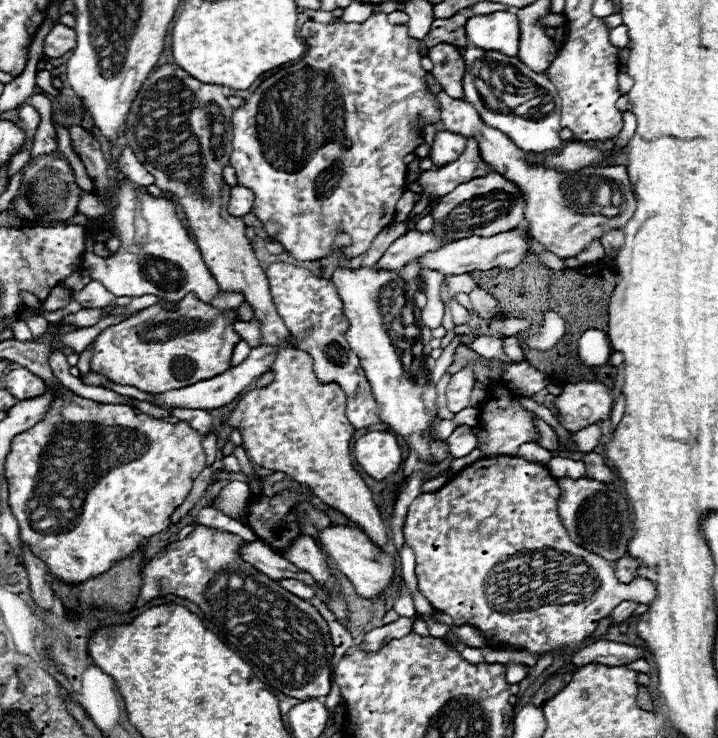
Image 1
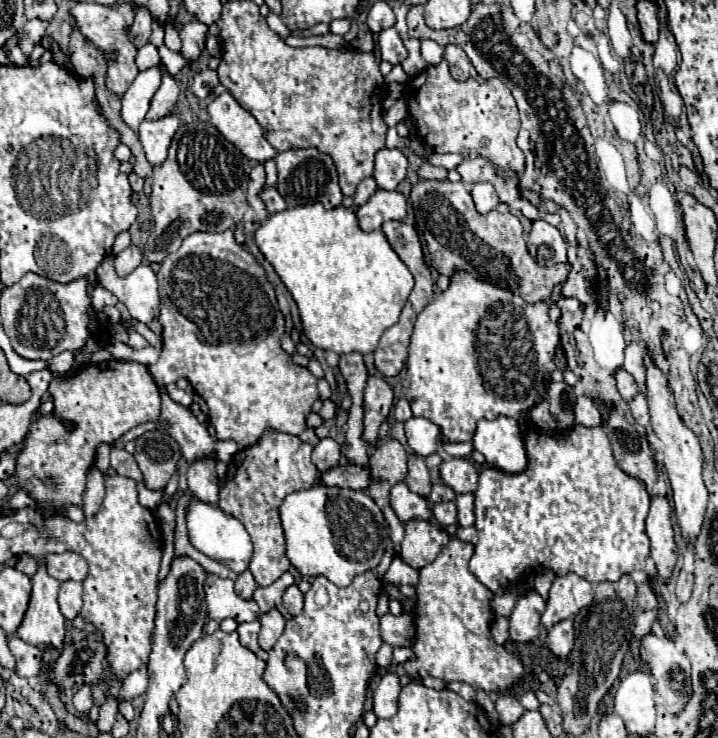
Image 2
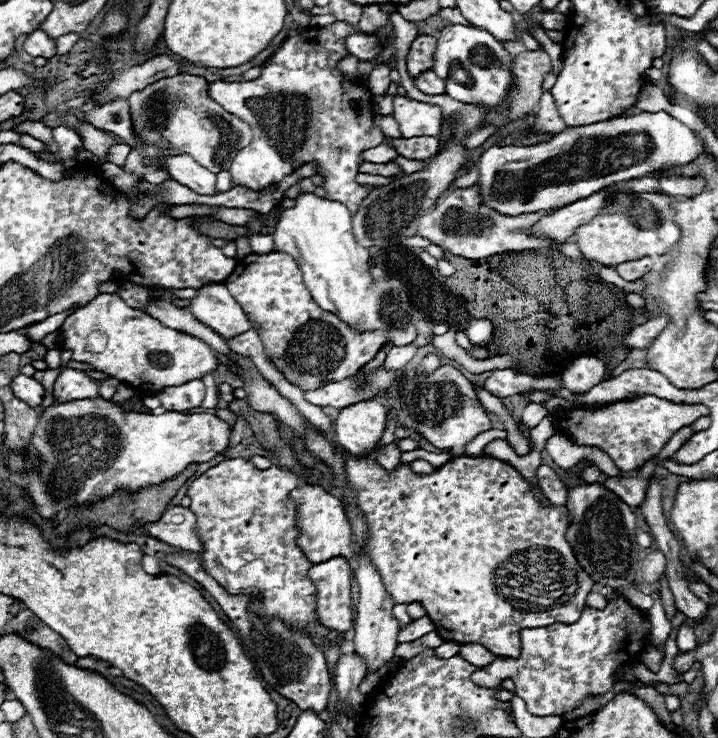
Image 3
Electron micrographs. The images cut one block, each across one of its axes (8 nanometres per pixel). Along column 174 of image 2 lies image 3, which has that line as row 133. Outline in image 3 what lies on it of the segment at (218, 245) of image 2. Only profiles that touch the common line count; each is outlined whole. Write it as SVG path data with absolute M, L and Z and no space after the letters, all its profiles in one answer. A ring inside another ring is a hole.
M334 22L328 26L314 26L314 28L302 28L296 36L290 36L282 48L270 58L270 64L262 70L260 78L250 82L212 82L210 84L210 96L214 102L224 106L226 112L238 116L240 120L248 122L252 128L252 142L242 148L230 168L232 184L244 186L248 190L260 192L262 188L278 184L284 176L292 174L296 168L316 162L318 174L324 178L320 184L326 190L328 200L342 202L350 214L356 214L360 202L372 192L374 186L362 186L356 182L356 174L360 172L360 164L364 162L362 152L368 148L374 148L382 144L382 132L374 124L374 108L372 108L372 94L368 86L364 86L358 78L348 80L342 76L338 62L348 56L346 50L346 38L354 32L360 32L358 28L350 26L348 22Z

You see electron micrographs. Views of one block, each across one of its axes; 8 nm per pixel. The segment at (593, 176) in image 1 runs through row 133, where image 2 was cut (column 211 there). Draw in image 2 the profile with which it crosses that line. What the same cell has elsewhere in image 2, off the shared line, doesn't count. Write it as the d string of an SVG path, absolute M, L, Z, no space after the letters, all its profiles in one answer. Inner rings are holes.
M216 456L190 462L188 488L204 502L218 502L218 478L216 478Z

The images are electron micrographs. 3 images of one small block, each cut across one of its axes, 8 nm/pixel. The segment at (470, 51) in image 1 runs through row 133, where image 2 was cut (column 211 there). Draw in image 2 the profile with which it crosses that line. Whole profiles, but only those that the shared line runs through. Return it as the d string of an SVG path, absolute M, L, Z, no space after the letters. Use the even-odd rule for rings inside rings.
M190 496L188 506L186 506L186 528L188 528L190 544L196 550L200 550L202 554L206 554L208 558L228 566L236 574L240 574L240 572L244 572L248 568L248 562L252 558L250 536L246 534L246 530L240 524L238 518L226 514L222 508L218 508L218 504L202 502L200 498Z

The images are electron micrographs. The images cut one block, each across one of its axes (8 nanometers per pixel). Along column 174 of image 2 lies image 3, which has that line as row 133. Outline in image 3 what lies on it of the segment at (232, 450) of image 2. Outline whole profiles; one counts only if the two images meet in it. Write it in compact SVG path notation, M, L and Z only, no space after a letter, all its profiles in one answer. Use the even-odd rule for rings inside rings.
M394 96L394 118L404 138L414 138L414 136L438 138L442 130L440 106L432 106L402 96Z

